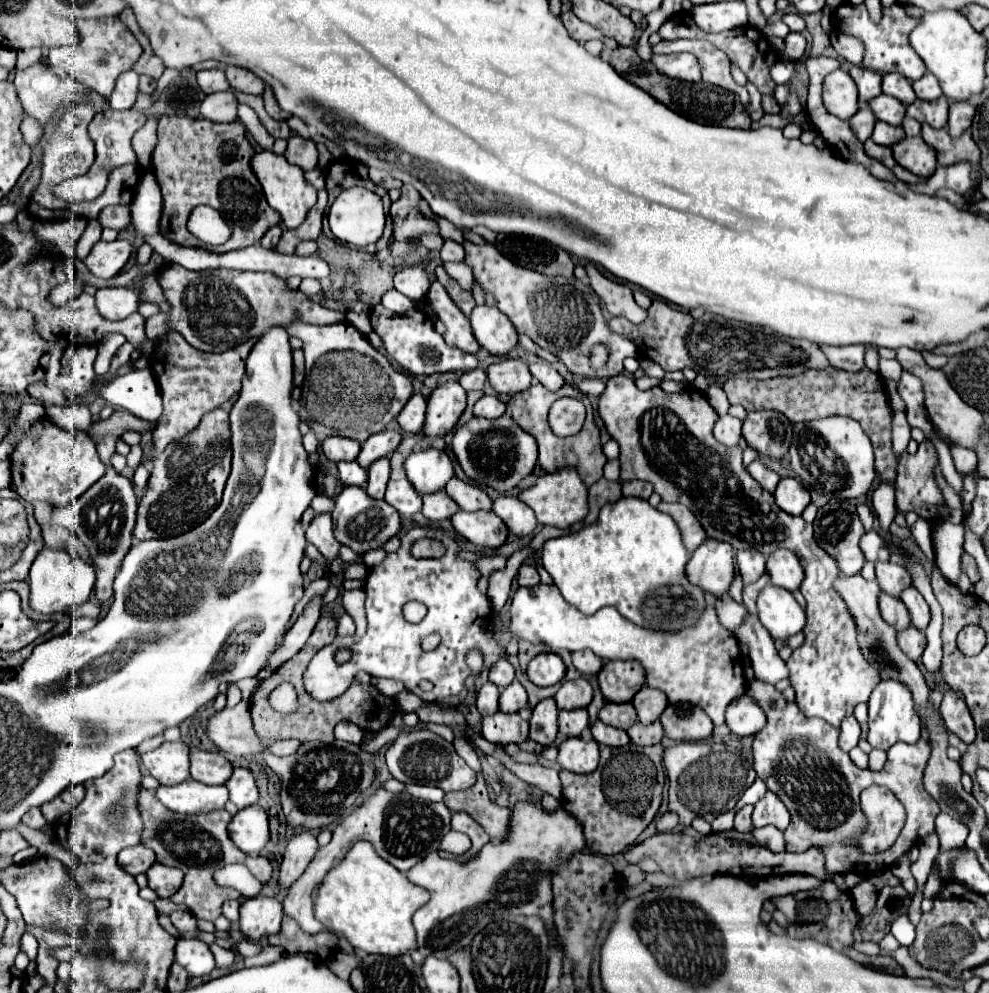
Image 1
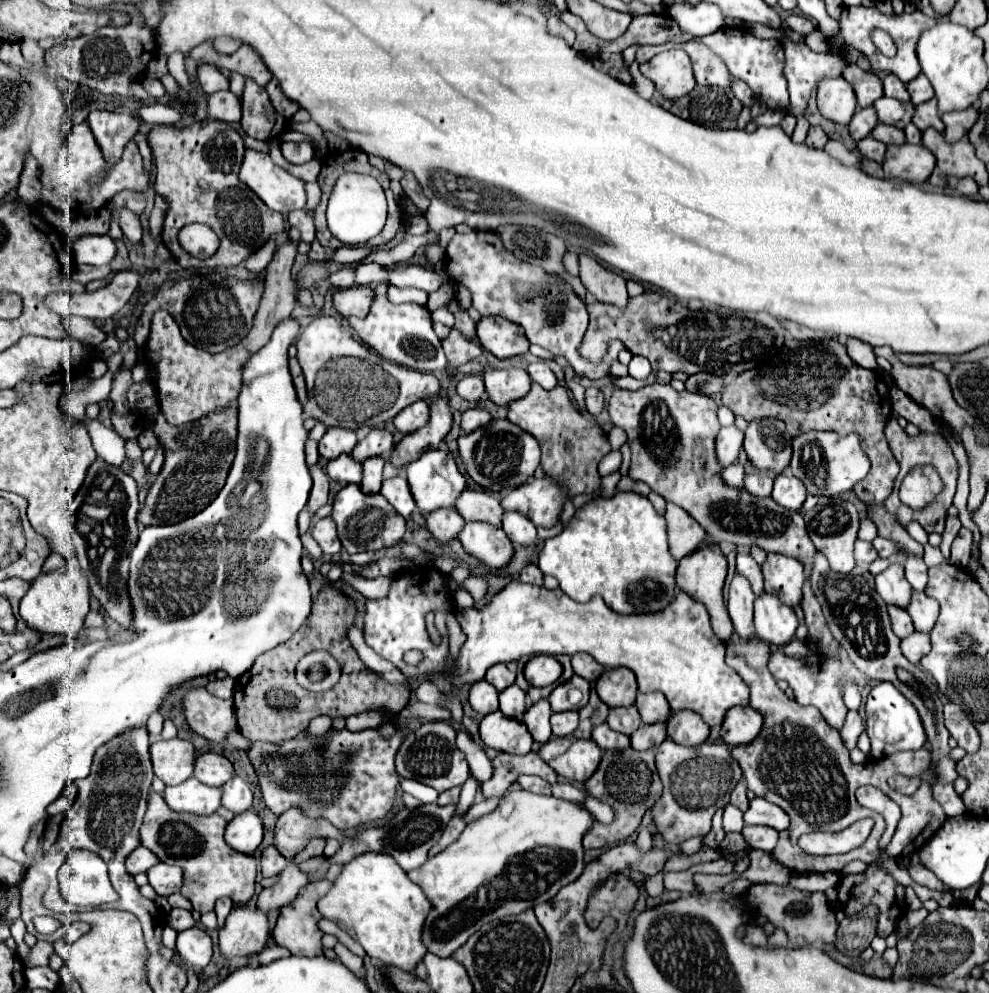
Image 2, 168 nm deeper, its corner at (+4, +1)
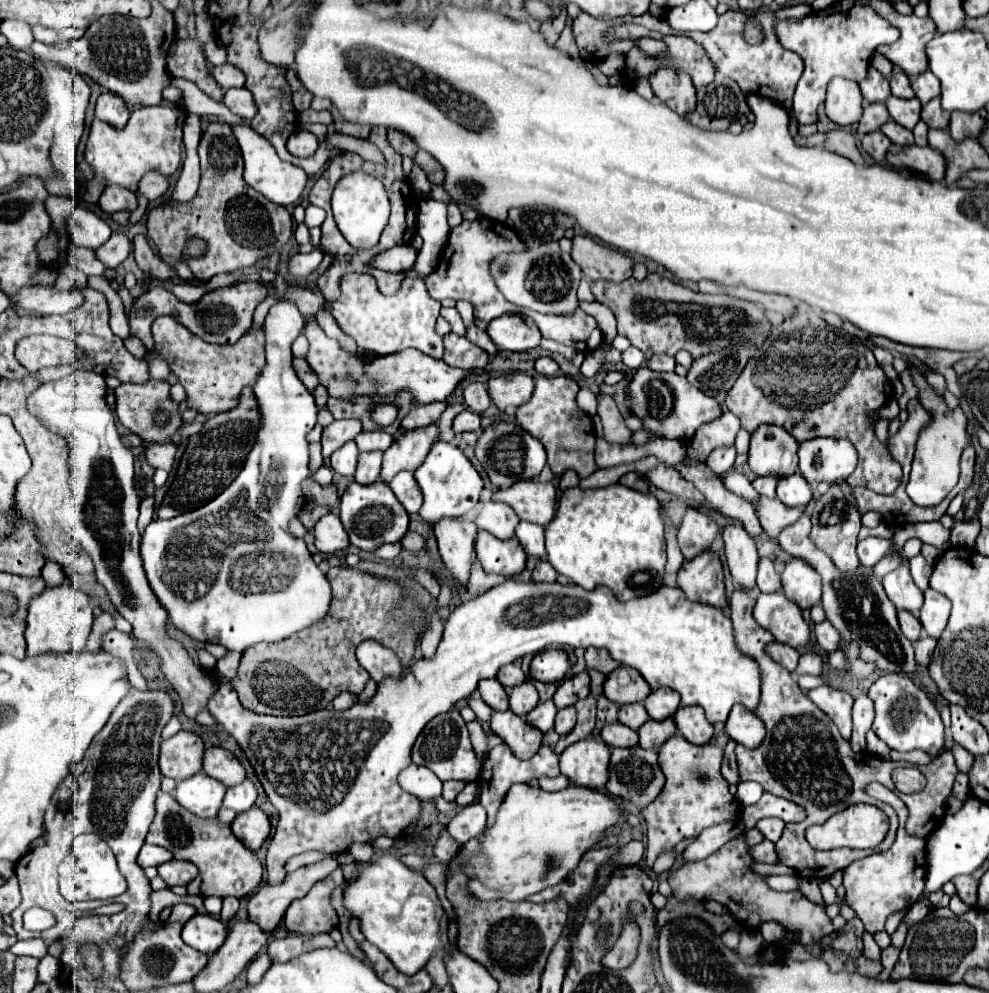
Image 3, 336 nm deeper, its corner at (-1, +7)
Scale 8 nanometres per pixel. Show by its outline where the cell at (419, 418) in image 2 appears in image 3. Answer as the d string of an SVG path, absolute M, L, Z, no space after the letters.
M415 403L409 411L409 415L401 421L401 427L403 429L419 429L419 427L427 427L431 423L437 423L441 413L445 411L445 403L427 403L427 405L419 405Z

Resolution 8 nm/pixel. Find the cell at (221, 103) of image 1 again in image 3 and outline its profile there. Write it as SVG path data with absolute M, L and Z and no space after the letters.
M241 87L241 89L227 89L225 95L223 95L223 103L235 113L235 115L241 115L243 119L253 119L257 109L253 105L253 97L251 93Z

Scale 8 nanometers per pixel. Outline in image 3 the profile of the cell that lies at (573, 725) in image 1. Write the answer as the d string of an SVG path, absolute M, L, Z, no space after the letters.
M565 707L565 709L559 709L557 713L557 719L555 719L555 731L559 735L567 735L577 723L577 711L575 707Z

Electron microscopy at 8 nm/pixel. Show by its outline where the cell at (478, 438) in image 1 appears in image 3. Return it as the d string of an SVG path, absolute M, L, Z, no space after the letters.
M497 421L497 423L489 425L487 429L483 429L483 433L475 445L475 457L481 463L481 467L485 469L491 483L497 485L499 489L507 489L515 481L539 477L539 473L547 461L547 453L543 449L543 445L513 421Z

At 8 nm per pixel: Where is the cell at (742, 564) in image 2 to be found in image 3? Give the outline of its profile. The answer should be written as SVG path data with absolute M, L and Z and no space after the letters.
M761 557L759 559L759 573L757 573L757 587L761 593L775 593L781 591L779 573L775 571L775 565L771 559Z

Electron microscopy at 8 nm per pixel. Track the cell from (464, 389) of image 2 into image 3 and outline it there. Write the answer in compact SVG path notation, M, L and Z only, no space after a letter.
M479 381L469 383L465 387L465 391L463 391L463 397L465 397L465 405L475 413L483 413L491 403L487 387L483 383L479 383Z

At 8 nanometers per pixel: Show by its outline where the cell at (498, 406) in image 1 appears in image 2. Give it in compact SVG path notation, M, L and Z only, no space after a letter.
M474 407L474 409L468 409L468 411L462 415L460 429L470 433L470 431L474 431L474 429L478 429L478 427L484 427L488 421L490 421L490 413L488 413L486 409Z

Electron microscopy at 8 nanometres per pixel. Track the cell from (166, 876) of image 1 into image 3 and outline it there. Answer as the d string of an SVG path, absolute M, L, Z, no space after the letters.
M167 861L163 865L157 867L159 869L159 877L169 885L189 885L195 877L197 877L197 867L189 861Z

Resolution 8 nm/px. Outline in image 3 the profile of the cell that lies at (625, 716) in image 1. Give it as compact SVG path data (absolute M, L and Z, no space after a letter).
M629 703L619 709L619 723L631 727L633 731L637 731L645 723L645 719L649 719L649 715L641 703Z

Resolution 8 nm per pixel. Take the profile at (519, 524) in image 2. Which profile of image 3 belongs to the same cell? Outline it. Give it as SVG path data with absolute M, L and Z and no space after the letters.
M519 521L515 535L529 555L537 555L541 559L545 557L545 527L529 521Z

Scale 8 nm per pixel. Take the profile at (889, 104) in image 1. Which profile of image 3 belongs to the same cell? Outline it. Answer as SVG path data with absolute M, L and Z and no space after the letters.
M889 97L885 101L889 115L893 121L897 121L899 125L903 125L905 129L913 129L919 121L919 113L921 113L921 101L915 99L899 99L899 97Z

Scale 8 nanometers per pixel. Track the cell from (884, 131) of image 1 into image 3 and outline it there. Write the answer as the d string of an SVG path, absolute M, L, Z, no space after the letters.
M889 119L889 121L881 127L881 131L883 131L893 143L897 143L897 145L913 145L913 133L911 133L909 129L901 127L899 123L895 123L893 119Z

